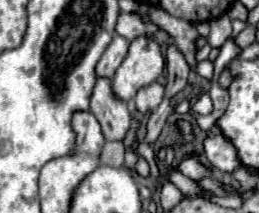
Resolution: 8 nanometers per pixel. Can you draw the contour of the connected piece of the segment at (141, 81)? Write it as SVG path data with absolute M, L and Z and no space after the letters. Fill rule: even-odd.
M140 35L130 41L130 49L122 65L118 67L112 89L116 97L130 101L138 89L154 83L164 71L164 55L158 41L150 35Z

